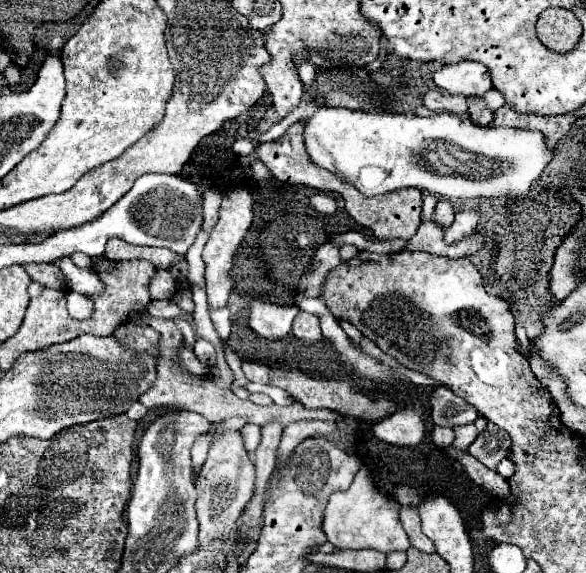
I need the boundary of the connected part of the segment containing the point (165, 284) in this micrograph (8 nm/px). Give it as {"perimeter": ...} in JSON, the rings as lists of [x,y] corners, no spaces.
{"perimeter":[[[156,269],[156,273],[150,277],[148,289],[152,299],[170,299],[172,293],[176,291],[176,279],[170,275],[166,269]]]}

